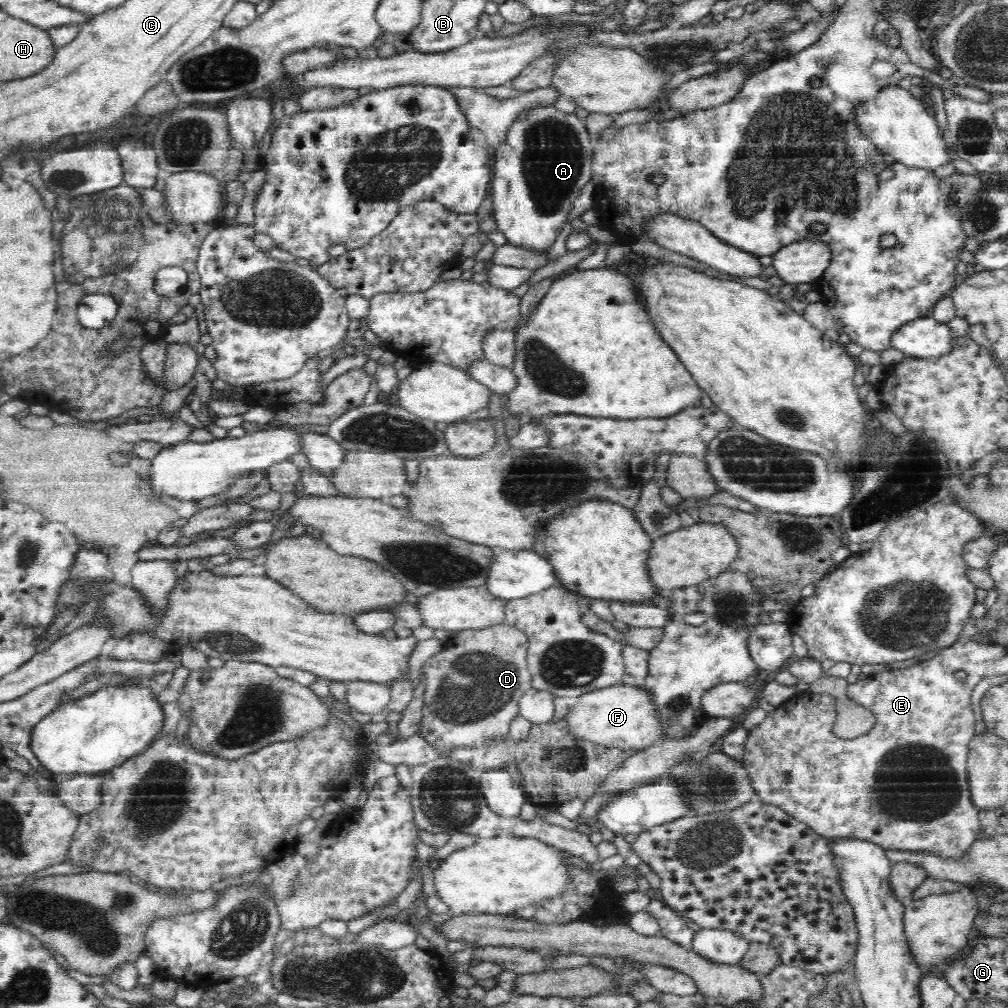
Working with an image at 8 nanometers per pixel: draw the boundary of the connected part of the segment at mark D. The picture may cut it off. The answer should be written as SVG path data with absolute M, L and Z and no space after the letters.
M506 624L454 634L452 644L432 656L423 667L423 673L427 674L428 680L420 735L438 745L471 745L487 739L490 735L508 733L509 726L519 715L520 700L528 690L534 688L527 662L529 647L530 638L514 626Z

